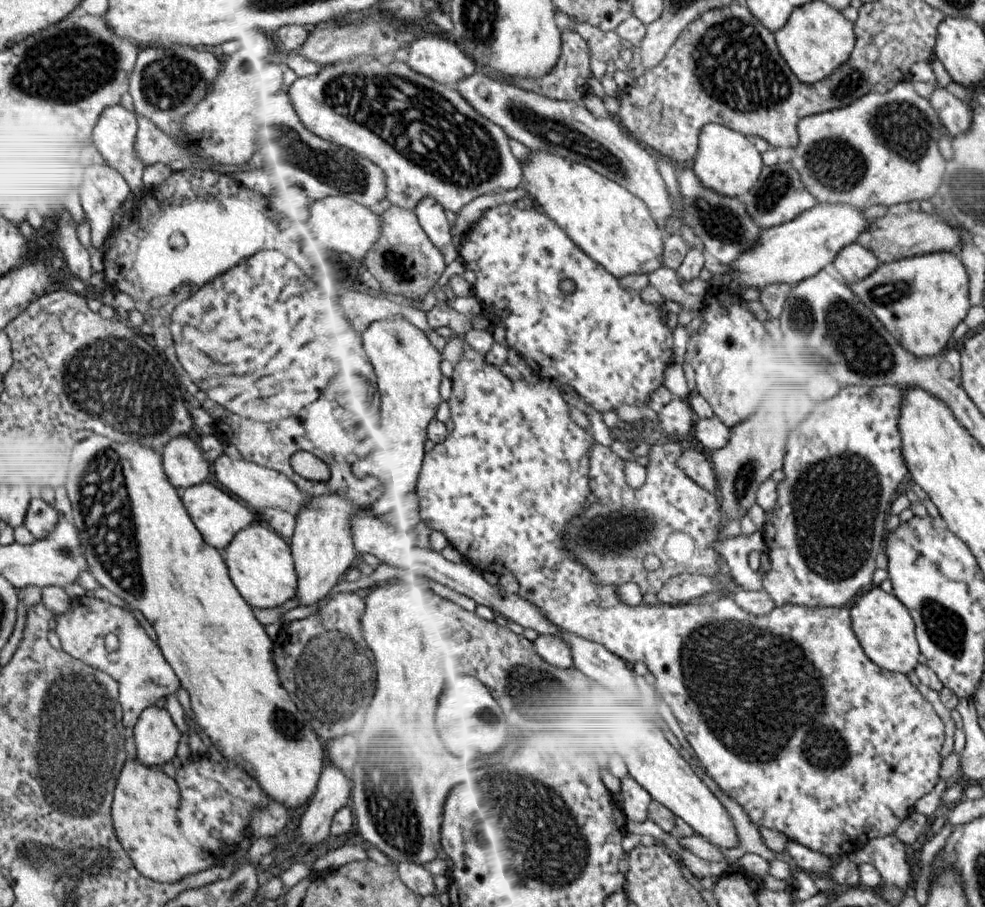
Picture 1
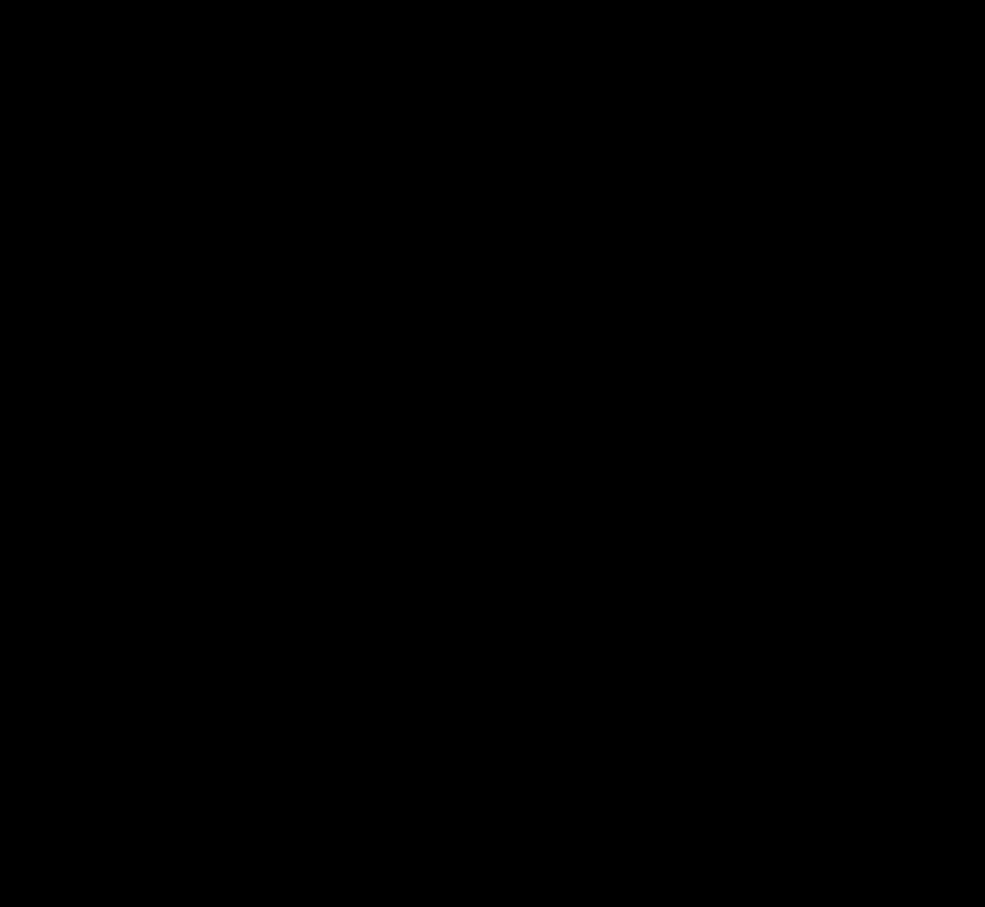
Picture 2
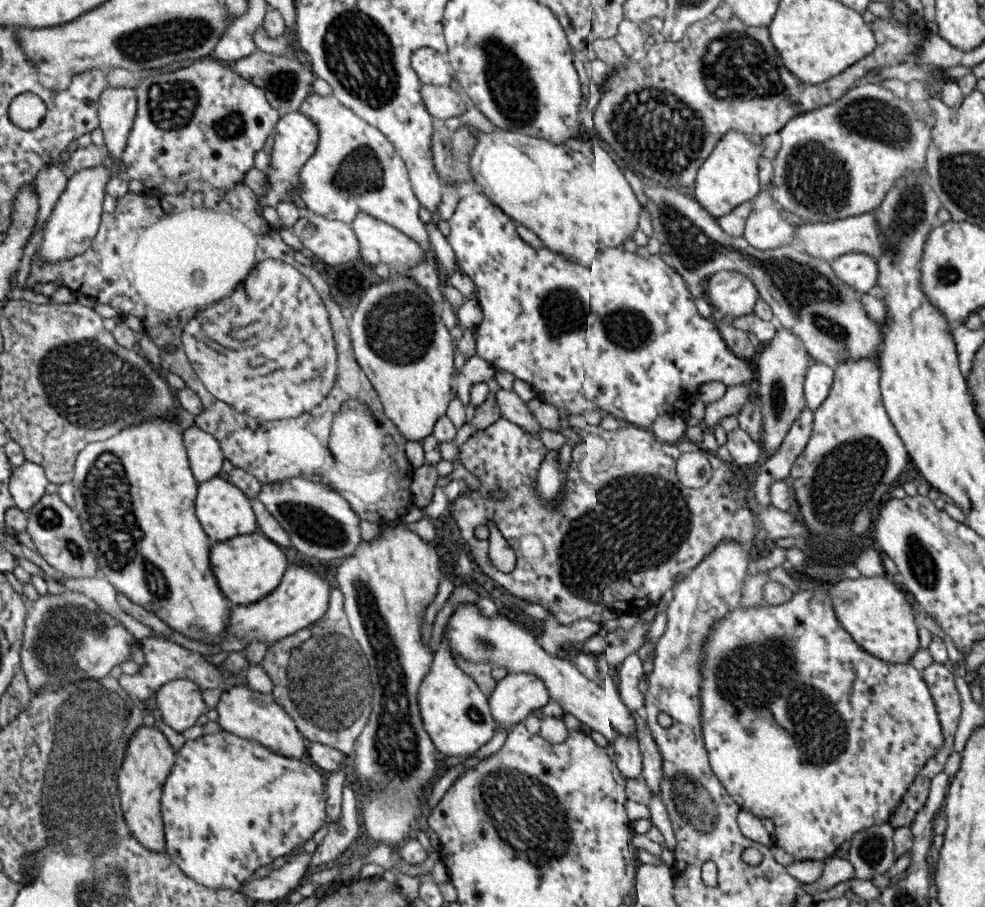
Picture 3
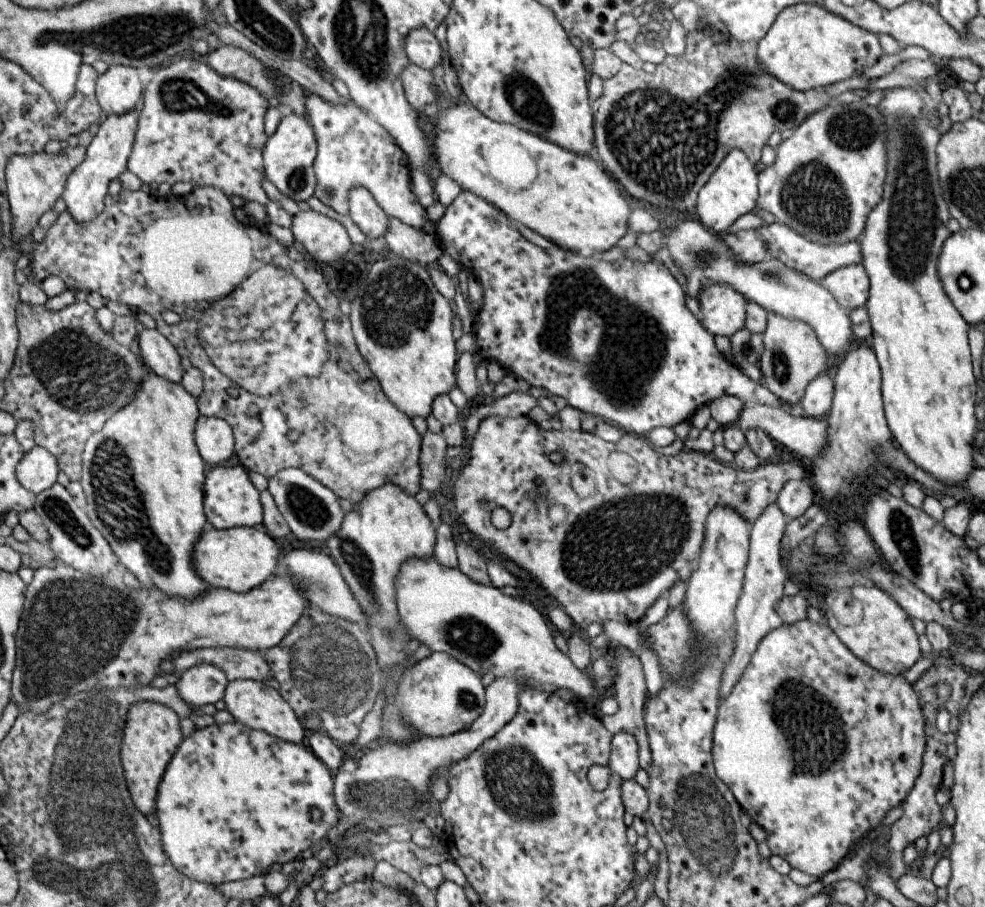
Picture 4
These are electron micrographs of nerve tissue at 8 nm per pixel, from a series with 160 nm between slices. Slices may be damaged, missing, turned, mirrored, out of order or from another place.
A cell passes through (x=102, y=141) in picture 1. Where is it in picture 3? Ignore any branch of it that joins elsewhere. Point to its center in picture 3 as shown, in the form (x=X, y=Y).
(x=118, y=110)

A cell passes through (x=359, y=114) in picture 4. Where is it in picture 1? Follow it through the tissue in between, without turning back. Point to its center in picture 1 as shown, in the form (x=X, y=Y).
(x=283, y=148)

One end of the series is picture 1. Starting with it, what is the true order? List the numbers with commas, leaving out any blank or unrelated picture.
1, 3, 4

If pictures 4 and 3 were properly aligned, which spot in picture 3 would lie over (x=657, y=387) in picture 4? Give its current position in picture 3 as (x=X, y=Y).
(x=657, y=378)

